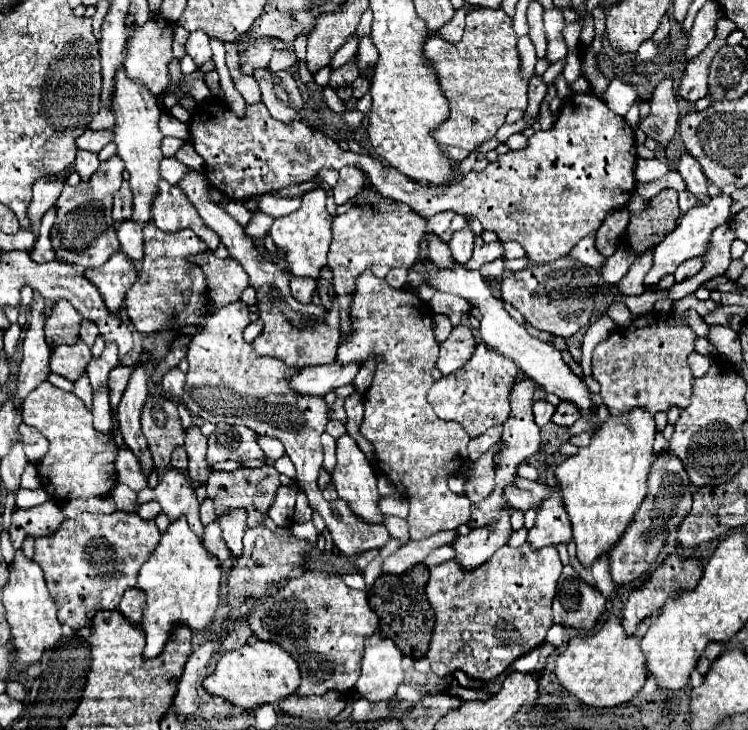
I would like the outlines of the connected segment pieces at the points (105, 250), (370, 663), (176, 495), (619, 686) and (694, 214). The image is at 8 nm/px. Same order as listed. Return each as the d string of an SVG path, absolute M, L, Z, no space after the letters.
M114 154L106 162L100 162L100 168L90 178L90 182L80 182L78 186L64 184L64 190L56 202L58 216L50 234L52 248L60 260L76 266L78 272L104 264L114 252L120 250L116 226L112 220L112 196L122 186L122 172L122 158Z
M374 634L366 642L362 658L362 676L356 684L356 692L368 702L388 702L396 696L398 686L404 682L403 666L411 666L413 659L404 656L390 638Z
M170 468L156 488L140 490L136 506L134 506L134 512L138 512L138 506L148 502L148 500L160 502L162 512L168 516L170 522L178 520L180 516L186 516L192 532L202 540L204 526L202 526L200 516L198 516L198 508L200 506L198 506L194 488L190 486L190 482L184 476L184 472Z
M618 594L608 622L604 622L596 634L590 634L584 638L572 638L568 642L566 650L556 660L556 668L554 668L556 680L586 706L614 708L614 706L626 704L632 700L632 696L636 692L642 690L642 686L646 682L646 672L642 668L640 640L644 638L646 630L650 628L654 616L650 616L642 622L642 628L638 628L636 636L626 636L624 628L622 628L620 610L618 610L622 598L624 596Z
M726 194L714 196L714 198L710 200L710 204L698 204L698 206L694 206L690 212L686 212L686 214L678 220L676 230L670 232L670 234L662 240L662 244L656 246L656 250L654 250L654 262L652 262L650 272L648 272L646 278L644 278L644 284L646 284L648 288L652 288L652 286L656 286L664 276L674 274L676 268L678 268L682 262L706 254L708 242L710 242L710 238L712 238L712 230L718 228L718 226L722 226L722 224L726 224L728 218L730 218L730 196L726 196Z

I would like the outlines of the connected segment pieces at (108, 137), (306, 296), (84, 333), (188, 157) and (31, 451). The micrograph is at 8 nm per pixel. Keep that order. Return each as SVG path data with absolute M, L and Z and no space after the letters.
M86 130L82 136L76 138L76 146L78 146L78 150L90 150L90 152L98 154L108 142L114 140L112 134L114 134L112 130L98 130L98 132Z
M292 276L292 278L290 278L290 290L292 290L292 296L294 296L298 302L310 304L310 300L312 300L312 296L314 296L314 290L316 290L316 280Z
M84 320L80 326L80 336L82 336L82 342L86 342L92 348L92 344L98 336L98 328L94 328L94 324L86 324L86 320Z
M186 142L174 157L188 167L204 172L202 171L205 168L204 160L196 153L192 144Z
M20 424L20 434L22 434L22 442L24 442L24 450L28 456L28 462L38 464L46 454L48 454L48 440L44 438L44 434L38 428L32 428L28 424Z

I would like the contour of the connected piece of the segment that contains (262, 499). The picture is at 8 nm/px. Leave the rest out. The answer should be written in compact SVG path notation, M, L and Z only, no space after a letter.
M262 466L254 470L246 468L246 470L234 470L234 472L212 472L206 484L208 496L210 500L214 500L216 516L242 508L248 512L246 528L256 528L264 524L264 518L268 516L268 510L276 498L274 494L278 488L280 488L280 474L274 466Z

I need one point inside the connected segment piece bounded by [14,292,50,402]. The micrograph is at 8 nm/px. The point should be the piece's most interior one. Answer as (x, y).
(33, 369)

